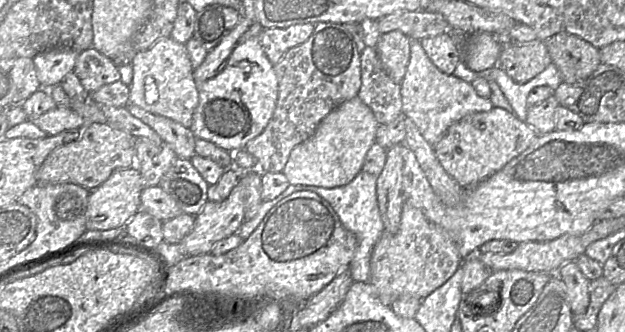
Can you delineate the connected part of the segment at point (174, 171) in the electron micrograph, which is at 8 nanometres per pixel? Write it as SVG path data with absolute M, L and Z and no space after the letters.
M176 158L159 182L181 208L182 212L196 215L208 201L209 184L188 159Z

